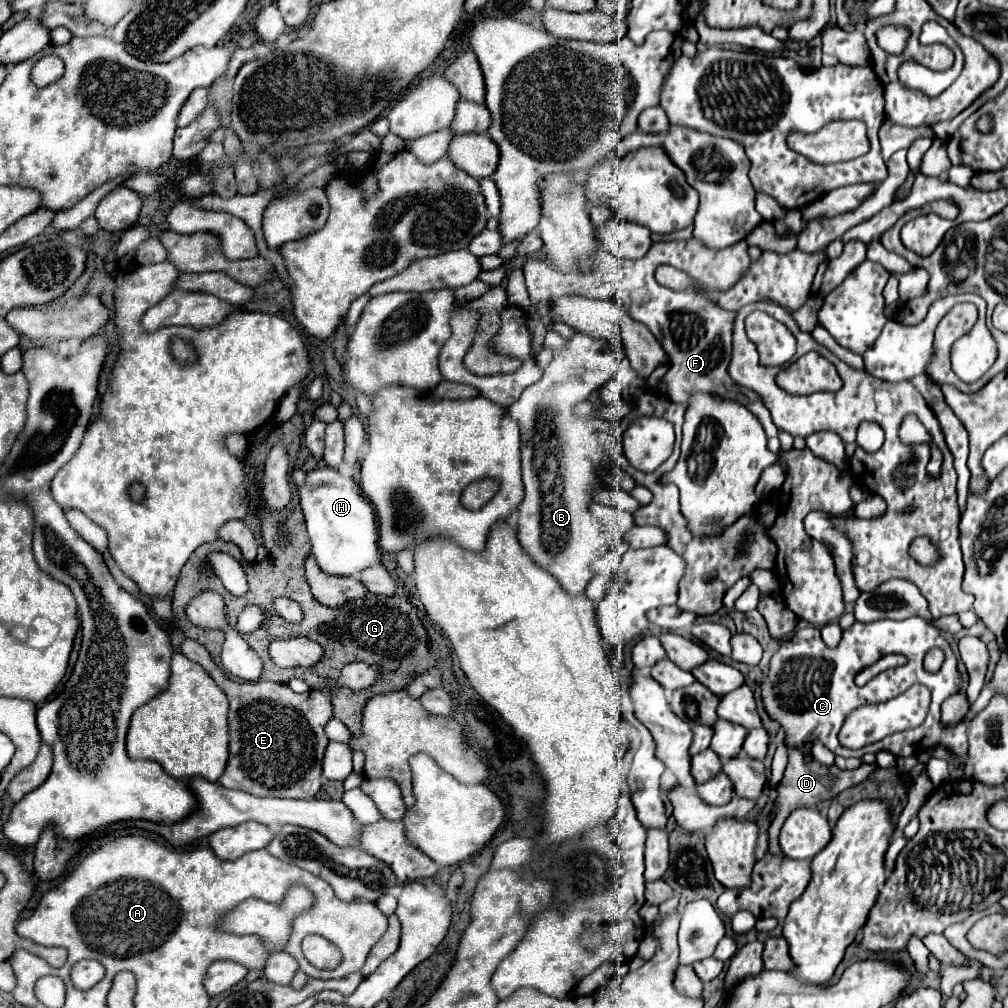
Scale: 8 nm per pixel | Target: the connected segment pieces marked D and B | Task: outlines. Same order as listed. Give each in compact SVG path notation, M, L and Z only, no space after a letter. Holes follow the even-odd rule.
M790 752L788 756L788 766L786 766L786 772L784 772L784 782L778 784L776 792L776 806L778 806L778 812L776 812L776 818L770 826L770 852L774 854L780 854L780 848L778 848L778 832L780 832L780 826L782 822L786 820L788 812L794 810L794 808L800 808L800 806L810 806L810 804L818 804L822 800L830 800L834 796L838 796L840 792L856 786L858 782L866 780L866 776L872 772L874 766L868 766L868 764L862 764L858 770L840 770L836 766L828 768L828 766L822 766L818 764L816 760L812 762L804 762L802 754L800 752Z
M574 334L566 350L558 354L552 360L552 364L544 370L542 380L528 386L522 392L522 396L508 408L510 416L518 422L520 434L522 434L522 482L526 488L526 498L518 508L518 520L516 520L518 540L522 548L528 550L528 556L536 564L540 564L540 568L556 576L556 580L568 594L582 594L588 582L596 576L603 576L601 583L606 581L610 586L622 562L622 556L616 558L614 550L611 548L608 551L608 544L602 544L600 520L596 520L586 508L588 502L592 502L590 490L596 486L602 486L598 480L598 468L608 460L606 442L612 436L614 422L598 420L598 418L582 420L572 414L574 404L578 404L580 400L586 400L594 390L598 390L612 378L622 358L624 358L624 350L620 348L620 344L596 340L586 334ZM596 562L606 564L612 570L612 574L594 574L592 568Z

